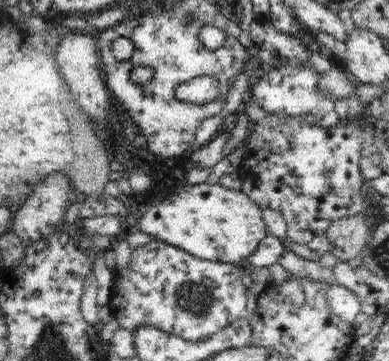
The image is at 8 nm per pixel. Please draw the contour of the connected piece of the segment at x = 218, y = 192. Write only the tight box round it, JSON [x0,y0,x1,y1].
[137,183,266,264]

